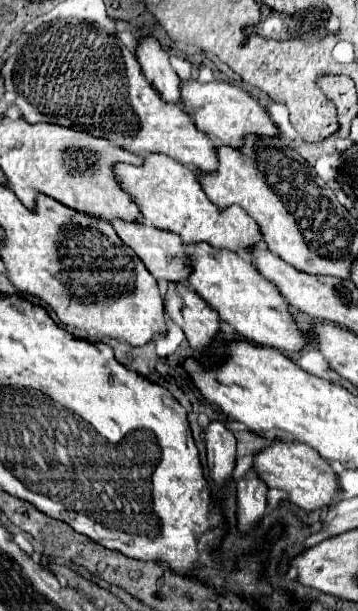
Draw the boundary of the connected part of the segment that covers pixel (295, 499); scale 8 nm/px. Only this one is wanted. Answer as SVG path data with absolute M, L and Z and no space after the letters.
M273 442L255 456L253 470L257 470L257 474L269 488L289 492L289 502L297 504L307 512L329 508L333 504L333 498L341 492L339 476L331 468L331 464L321 458L317 450L299 442Z

